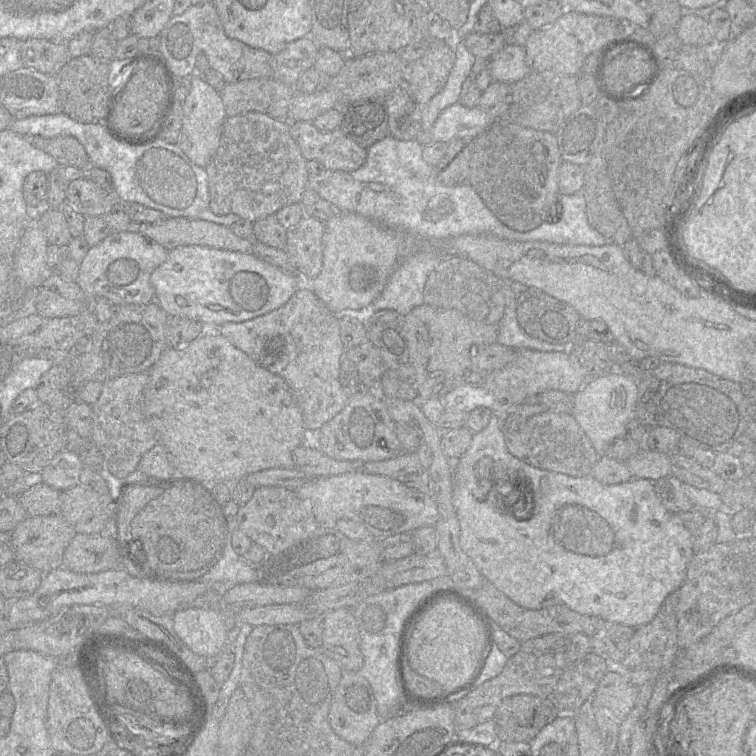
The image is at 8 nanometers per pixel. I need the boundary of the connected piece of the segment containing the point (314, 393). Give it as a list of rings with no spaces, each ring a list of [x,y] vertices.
[[[301,284],[281,307],[244,322],[226,322],[220,326],[220,332],[258,365],[286,381],[301,411],[307,432],[316,433],[322,425],[338,414],[349,400],[339,381],[340,362],[346,351],[340,337],[339,321],[338,316],[327,308],[308,284]]]

